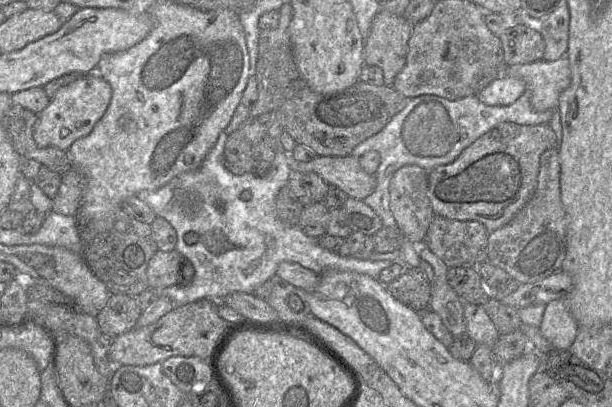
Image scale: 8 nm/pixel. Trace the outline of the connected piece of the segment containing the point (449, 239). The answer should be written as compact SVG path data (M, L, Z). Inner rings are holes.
M434 215L423 245L449 268L477 267L488 261L489 235L487 228L478 221L459 221Z

